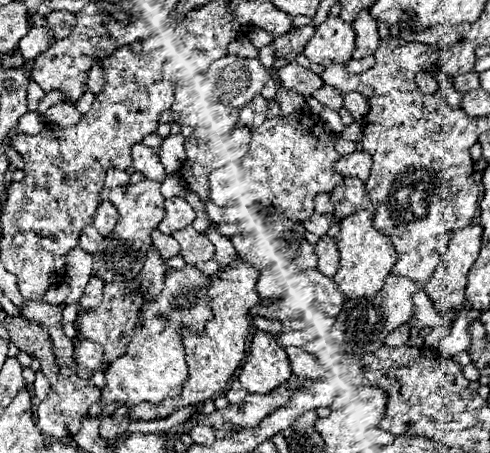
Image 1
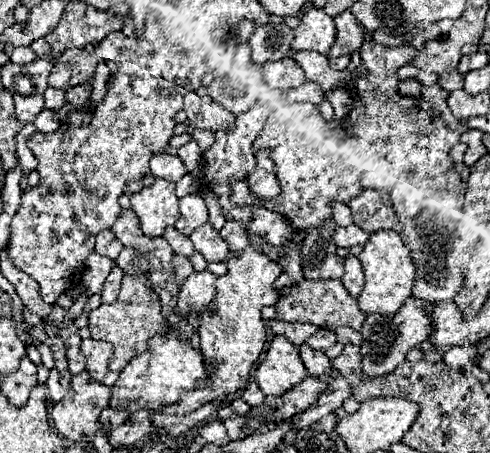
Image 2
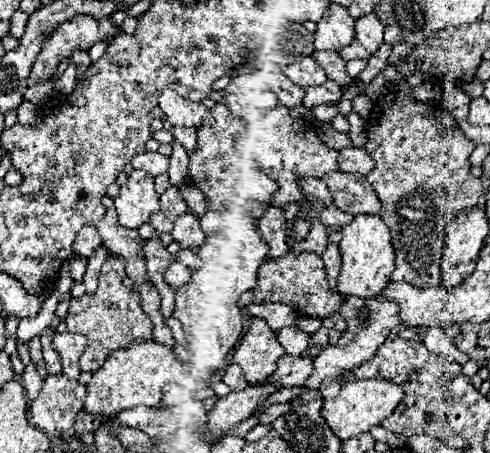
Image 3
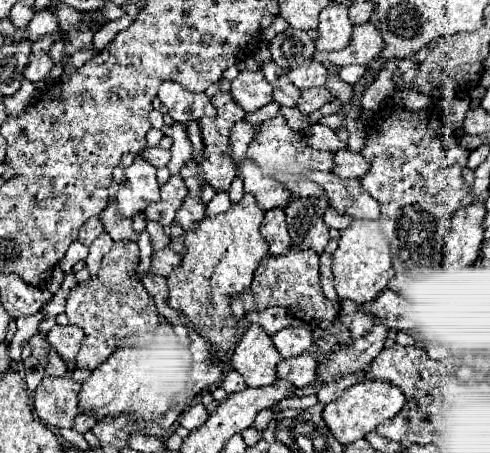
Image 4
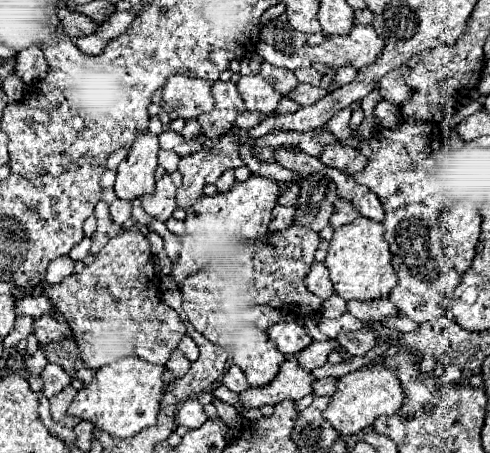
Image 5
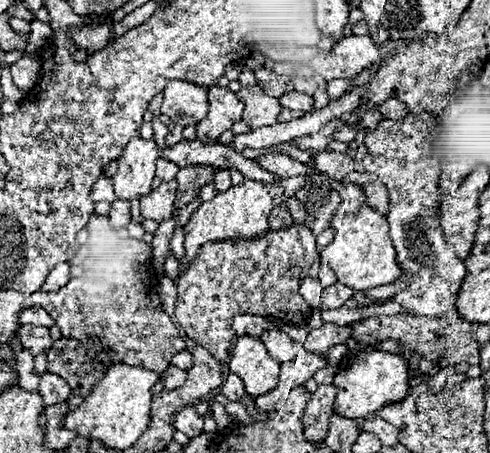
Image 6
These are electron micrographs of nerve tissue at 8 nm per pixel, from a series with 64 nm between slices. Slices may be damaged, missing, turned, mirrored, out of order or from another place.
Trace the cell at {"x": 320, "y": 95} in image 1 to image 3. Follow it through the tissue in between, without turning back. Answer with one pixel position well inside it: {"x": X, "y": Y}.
{"x": 330, "y": 92}

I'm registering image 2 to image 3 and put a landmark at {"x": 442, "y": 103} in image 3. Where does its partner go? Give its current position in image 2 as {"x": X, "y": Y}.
{"x": 421, "y": 99}

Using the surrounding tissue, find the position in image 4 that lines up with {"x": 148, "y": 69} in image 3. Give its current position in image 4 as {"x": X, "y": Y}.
{"x": 149, "y": 63}

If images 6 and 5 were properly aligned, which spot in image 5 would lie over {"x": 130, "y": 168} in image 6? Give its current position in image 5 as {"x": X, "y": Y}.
{"x": 133, "y": 158}

